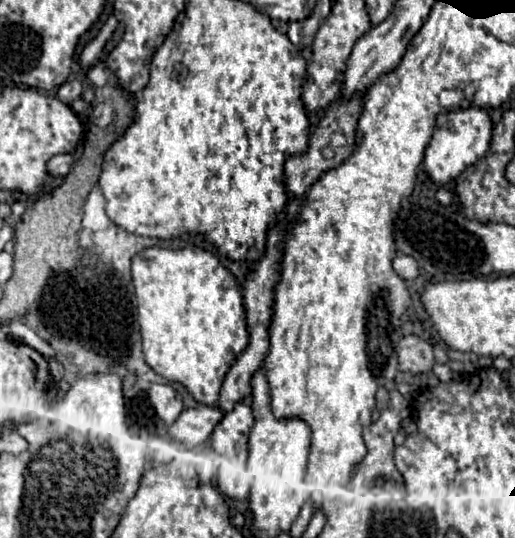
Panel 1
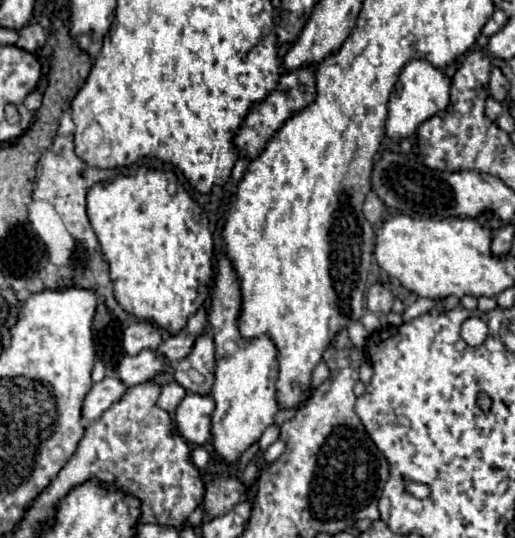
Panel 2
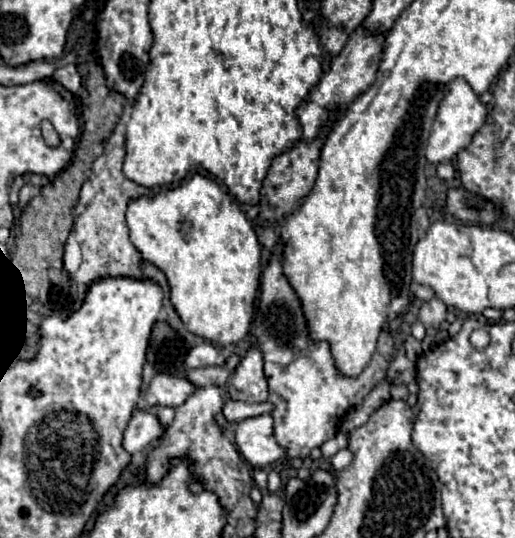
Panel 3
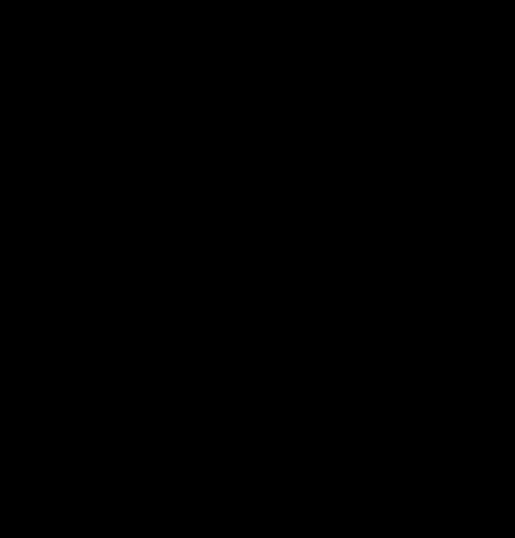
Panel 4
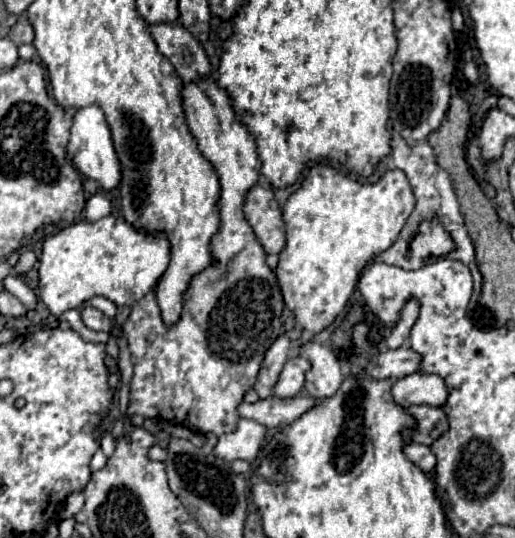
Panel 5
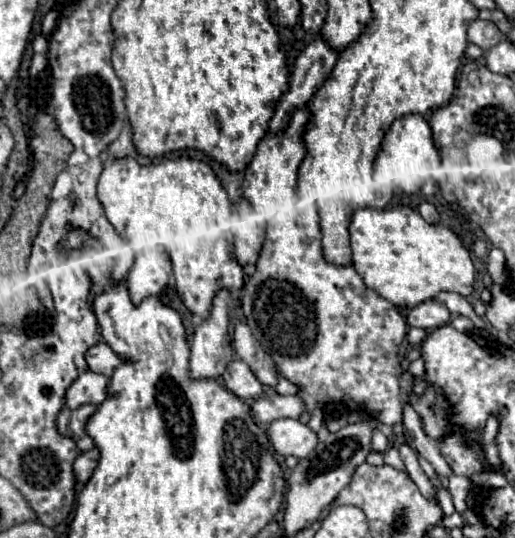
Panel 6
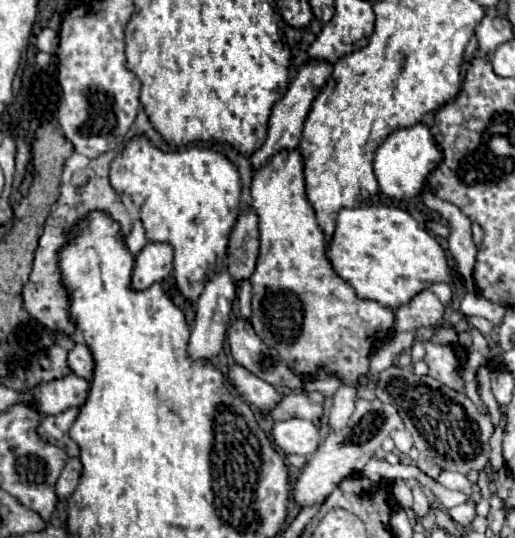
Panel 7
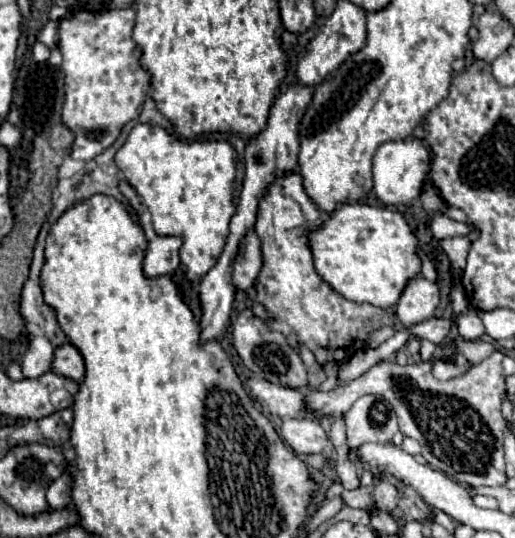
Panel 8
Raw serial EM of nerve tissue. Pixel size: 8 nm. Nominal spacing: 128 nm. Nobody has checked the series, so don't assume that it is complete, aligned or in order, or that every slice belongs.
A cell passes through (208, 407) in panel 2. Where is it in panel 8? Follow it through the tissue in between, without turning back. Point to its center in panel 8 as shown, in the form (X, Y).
(306, 436)

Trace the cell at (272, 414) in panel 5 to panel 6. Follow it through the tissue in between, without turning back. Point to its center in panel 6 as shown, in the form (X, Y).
(266, 409)

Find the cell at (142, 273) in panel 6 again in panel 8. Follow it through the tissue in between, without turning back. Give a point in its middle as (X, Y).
(163, 257)

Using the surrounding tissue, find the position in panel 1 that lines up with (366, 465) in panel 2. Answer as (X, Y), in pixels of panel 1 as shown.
(416, 522)

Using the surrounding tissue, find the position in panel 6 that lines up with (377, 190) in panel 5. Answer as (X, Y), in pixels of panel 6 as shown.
(130, 192)

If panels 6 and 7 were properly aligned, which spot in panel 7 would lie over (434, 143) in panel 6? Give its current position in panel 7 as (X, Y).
(441, 141)

